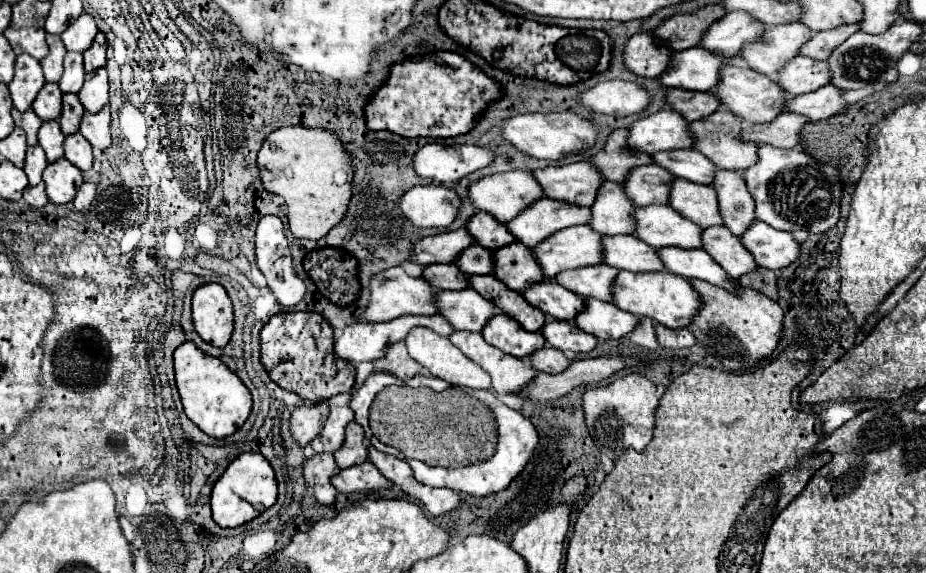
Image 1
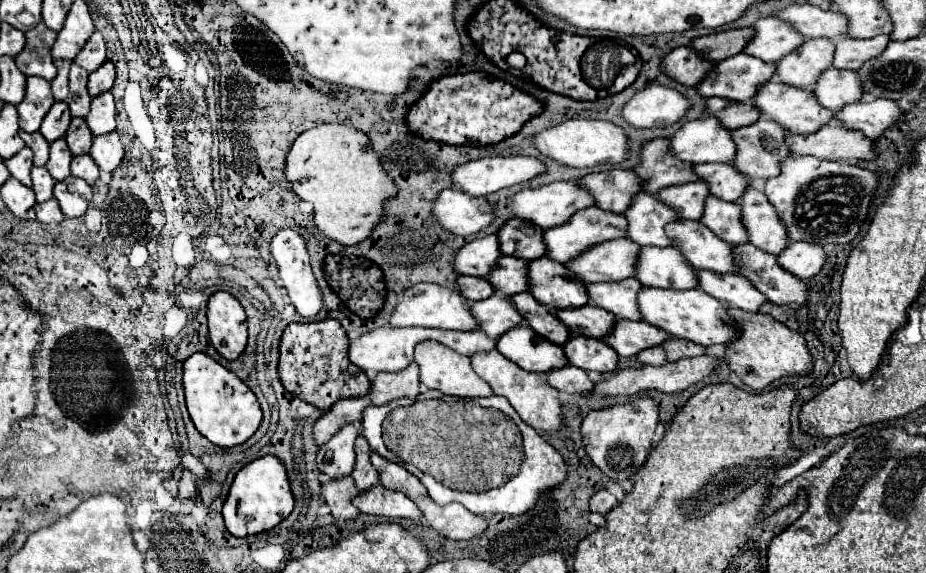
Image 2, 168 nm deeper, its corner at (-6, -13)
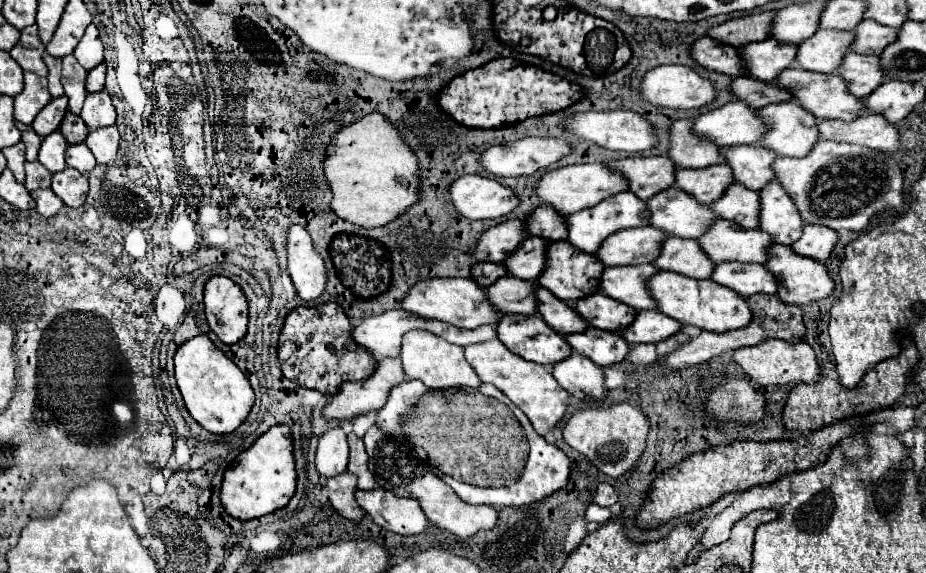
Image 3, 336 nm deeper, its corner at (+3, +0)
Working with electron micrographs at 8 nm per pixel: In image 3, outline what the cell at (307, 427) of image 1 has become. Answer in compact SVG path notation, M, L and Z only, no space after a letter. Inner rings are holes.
M399 358L379 360L375 372L361 382L345 382L331 402L323 408L327 420L349 420L359 414L381 410L391 388L405 380Z

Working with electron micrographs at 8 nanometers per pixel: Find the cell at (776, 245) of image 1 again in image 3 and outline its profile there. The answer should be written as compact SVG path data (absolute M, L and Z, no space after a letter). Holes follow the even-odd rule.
M809 224L805 226L803 236L793 244L793 250L799 252L801 256L809 256L819 262L825 262L831 256L837 240L839 236L835 230L819 224Z

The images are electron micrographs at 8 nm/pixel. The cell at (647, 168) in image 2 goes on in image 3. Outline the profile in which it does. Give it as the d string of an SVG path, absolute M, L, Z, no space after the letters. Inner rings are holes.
M675 120L671 126L669 158L677 168L705 168L725 162L719 146L711 144L711 140L699 140L699 136L691 132L691 124L693 120Z

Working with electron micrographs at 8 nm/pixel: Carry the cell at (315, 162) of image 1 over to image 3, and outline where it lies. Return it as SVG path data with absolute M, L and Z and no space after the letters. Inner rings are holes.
M373 112L359 122L341 128L327 148L325 174L333 190L333 212L357 226L377 228L399 218L419 198L421 176L417 156L401 138L395 124Z

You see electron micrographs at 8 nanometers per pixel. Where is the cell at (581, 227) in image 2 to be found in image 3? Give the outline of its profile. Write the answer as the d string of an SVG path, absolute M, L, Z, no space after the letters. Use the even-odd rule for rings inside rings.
M621 192L617 196L611 196L603 202L599 202L593 208L575 212L565 216L567 220L567 230L569 230L569 242L573 246L577 246L583 252L591 252L595 254L597 248L601 248L601 244L605 242L607 236L625 230L625 228L635 228L635 226L647 226L647 202L639 200L633 192Z

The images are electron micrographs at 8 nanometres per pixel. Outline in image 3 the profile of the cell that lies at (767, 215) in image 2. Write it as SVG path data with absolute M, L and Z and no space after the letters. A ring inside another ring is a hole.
M779 182L767 184L761 192L759 228L769 232L777 244L793 244L803 234L803 218L795 208L791 196Z

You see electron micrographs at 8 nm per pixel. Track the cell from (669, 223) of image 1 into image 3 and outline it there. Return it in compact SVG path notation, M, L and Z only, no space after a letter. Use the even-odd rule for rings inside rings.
M717 220L701 238L701 248L715 264L721 262L757 262L765 264L769 248L775 244L767 232L745 230L729 220Z

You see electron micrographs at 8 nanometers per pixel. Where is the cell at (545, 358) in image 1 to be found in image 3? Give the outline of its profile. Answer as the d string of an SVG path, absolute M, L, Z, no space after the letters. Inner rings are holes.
M573 352L561 364L553 366L553 378L575 398L603 400L605 374L603 368L579 352Z

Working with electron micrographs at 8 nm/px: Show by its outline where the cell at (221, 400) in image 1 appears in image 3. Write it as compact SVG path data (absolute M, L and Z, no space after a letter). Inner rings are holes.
M205 334L195 336L177 348L175 378L189 414L213 434L229 434L239 428L255 400L247 376Z

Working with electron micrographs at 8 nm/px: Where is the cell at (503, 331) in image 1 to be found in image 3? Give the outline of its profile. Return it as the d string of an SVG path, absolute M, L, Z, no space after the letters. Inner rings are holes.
M505 314L497 324L499 340L517 356L539 364L557 364L571 356L571 346L541 316Z

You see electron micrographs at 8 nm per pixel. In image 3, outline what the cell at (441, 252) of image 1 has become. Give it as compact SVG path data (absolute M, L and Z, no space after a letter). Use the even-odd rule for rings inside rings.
M507 220L483 232L473 252L475 260L477 262L503 262L507 260L507 254L515 252L515 248L519 248L519 244L525 238L527 238L525 220Z

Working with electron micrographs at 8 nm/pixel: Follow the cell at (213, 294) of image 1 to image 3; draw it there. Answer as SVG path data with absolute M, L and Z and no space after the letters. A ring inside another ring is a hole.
M209 278L205 284L205 316L221 342L235 344L243 340L249 322L249 306L243 290L231 278Z

